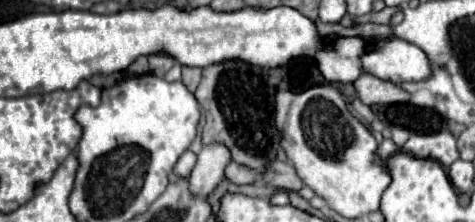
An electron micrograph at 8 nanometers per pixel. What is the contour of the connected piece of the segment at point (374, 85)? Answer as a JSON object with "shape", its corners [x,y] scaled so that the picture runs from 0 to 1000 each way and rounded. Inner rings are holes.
{"shape":[[[762,333],[745,369],[754,441],[783,477],[783,468],[834,468],[834,459],[855,459],[863,441],[859,414],[851,414],[838,378],[825,369],[804,369],[800,351],[787,351],[783,333]]]}

